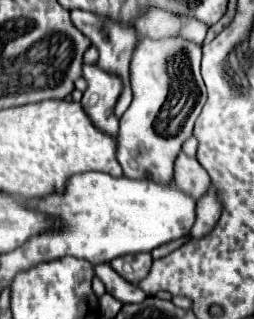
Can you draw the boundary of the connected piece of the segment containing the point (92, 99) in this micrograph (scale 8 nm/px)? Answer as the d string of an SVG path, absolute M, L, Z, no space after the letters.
M84 64L82 78L86 80L88 88L82 94L82 106L96 128L104 130L106 134L118 134L118 118L114 116L114 104L122 92L124 82L98 64Z

